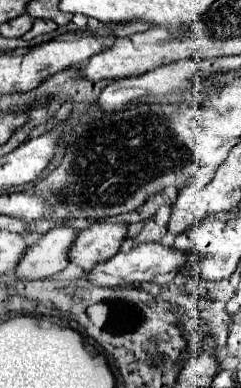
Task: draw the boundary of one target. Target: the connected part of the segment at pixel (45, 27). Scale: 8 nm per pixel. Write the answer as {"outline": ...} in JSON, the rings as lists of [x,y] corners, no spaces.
{"outline":[[[35,19],[35,23],[33,23],[33,29],[29,31],[29,33],[25,33],[25,41],[31,41],[31,39],[35,39],[35,37],[39,37],[39,35],[45,35],[45,33],[51,33],[51,31],[55,31],[57,29],[57,25],[53,23],[53,21],[43,21],[43,19]]]}

